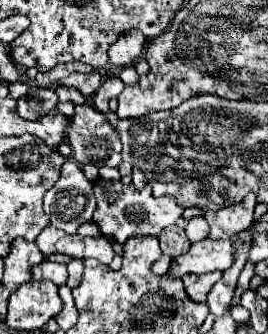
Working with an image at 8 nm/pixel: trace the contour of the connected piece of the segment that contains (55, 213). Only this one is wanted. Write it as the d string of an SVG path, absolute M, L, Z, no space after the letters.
M64 162L58 182L44 196L44 212L50 224L66 234L76 234L84 222L92 220L94 206L92 182L88 182L78 164Z

